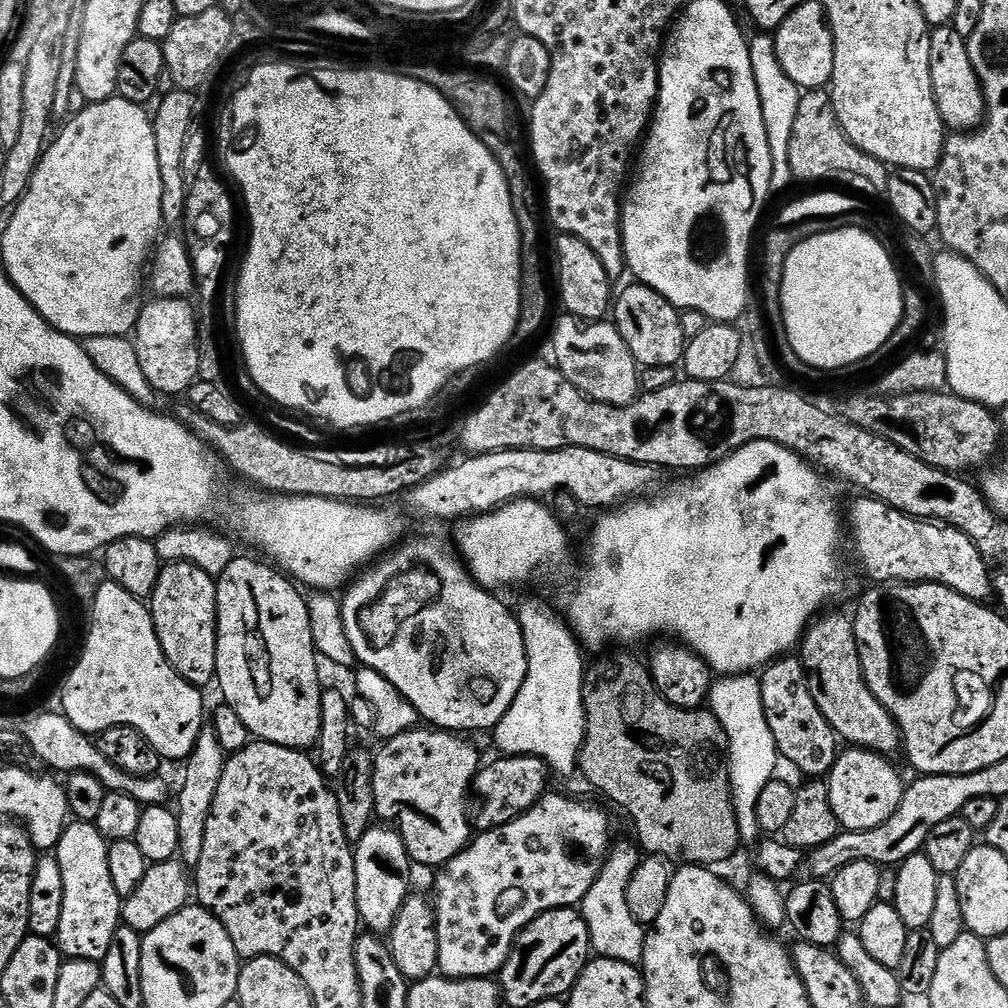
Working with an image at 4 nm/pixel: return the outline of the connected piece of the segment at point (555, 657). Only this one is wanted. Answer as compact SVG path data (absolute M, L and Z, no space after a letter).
M528 600L521 608L518 608L518 619L522 630L524 631L524 645L526 646L526 654L528 655L528 673L522 682L522 690L518 690L518 698L514 698L514 702L510 706L510 710L506 710L506 714L502 714L500 723L496 725L495 735L500 735L500 752L506 756L537 756L542 758L548 764L549 769L553 773L556 772L573 772L577 771L580 762L580 751L582 750L582 742L584 741L584 673L586 671L586 663L584 664L585 653L582 651L582 645L576 639L576 633L568 627L568 621L551 603L543 604L540 600Z

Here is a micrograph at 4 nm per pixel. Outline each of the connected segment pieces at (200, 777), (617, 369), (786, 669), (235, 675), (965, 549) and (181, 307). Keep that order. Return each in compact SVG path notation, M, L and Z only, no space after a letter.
M211 726L198 734L198 742L189 754L184 768L184 781L180 784L180 797L174 800L174 811L178 818L178 858L186 866L195 866L202 858L202 849L206 843L206 822L214 806L214 794L218 794L218 782L222 782L222 770L226 753L218 746L218 734Z
M561 315L552 332L554 363L565 378L592 400L607 404L630 404L641 391L636 359L630 354L622 334L612 322L585 322L575 316Z
M785 655L763 669L759 682L766 722L770 722L770 734L774 734L777 753L783 759L785 756L801 772L801 777L827 777L836 764L838 737L830 722L826 722L822 710L818 710L818 702L814 702L810 694L803 663L795 655Z
M237 555L216 580L218 654L215 683L220 684L223 703L238 713L238 718L246 722L246 730L255 739L308 750L315 745L322 730L322 683L320 668L316 665L318 653L310 634L308 601L305 593L283 571L260 560Z
M867 494L857 495L857 500L846 508L846 528L852 531L852 548L860 559L866 575L876 584L941 584L971 600L988 602L994 596L994 576L984 556L974 546L972 539L962 530L935 520L919 520L916 516L902 514L894 506L875 500Z
M179 296L152 298L140 310L134 329L134 343L138 350L138 362L142 365L142 374L153 392L164 396L183 397L200 380L198 362L197 309L188 305L187 299Z

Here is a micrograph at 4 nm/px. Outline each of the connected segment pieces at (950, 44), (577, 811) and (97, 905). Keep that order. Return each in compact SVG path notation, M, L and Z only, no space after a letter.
M936 26L931 29L930 38L930 82L934 90L934 98L938 106L938 114L942 118L945 129L949 133L975 132L984 122L984 91L980 85L978 74L974 70L974 62L970 62L970 50L967 39L958 34L951 26Z
M545 794L528 812L523 812L518 818L506 822L497 828L491 828L488 832L479 833L469 843L468 847L462 849L449 864L443 865L435 873L436 876L436 900L434 899L434 911L436 914L436 933L438 934L438 972L439 975L450 979L468 979L495 977L502 970L506 958L512 949L512 943L516 941L516 934L534 922L543 912L549 912L555 908L571 908L579 905L585 894L594 886L602 866L608 861L610 851L610 839L608 835L612 832L612 824L608 816L600 808L591 808L580 800L571 800L568 796L552 796Z
M76 820L64 829L62 838L56 843L54 855L58 866L62 866L62 922L54 943L70 960L95 960L102 962L114 934L122 927L122 898L114 890L110 879L109 841L97 830L95 823Z

